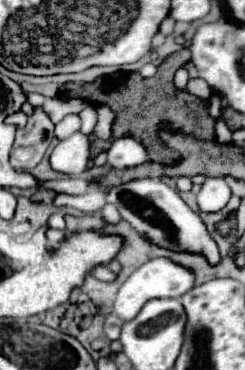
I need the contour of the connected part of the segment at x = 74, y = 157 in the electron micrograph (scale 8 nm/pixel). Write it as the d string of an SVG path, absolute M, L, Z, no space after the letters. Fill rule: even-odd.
M77 132L71 138L61 140L53 148L49 162L51 162L51 168L61 174L67 174L67 176L83 174L89 164L89 138Z

